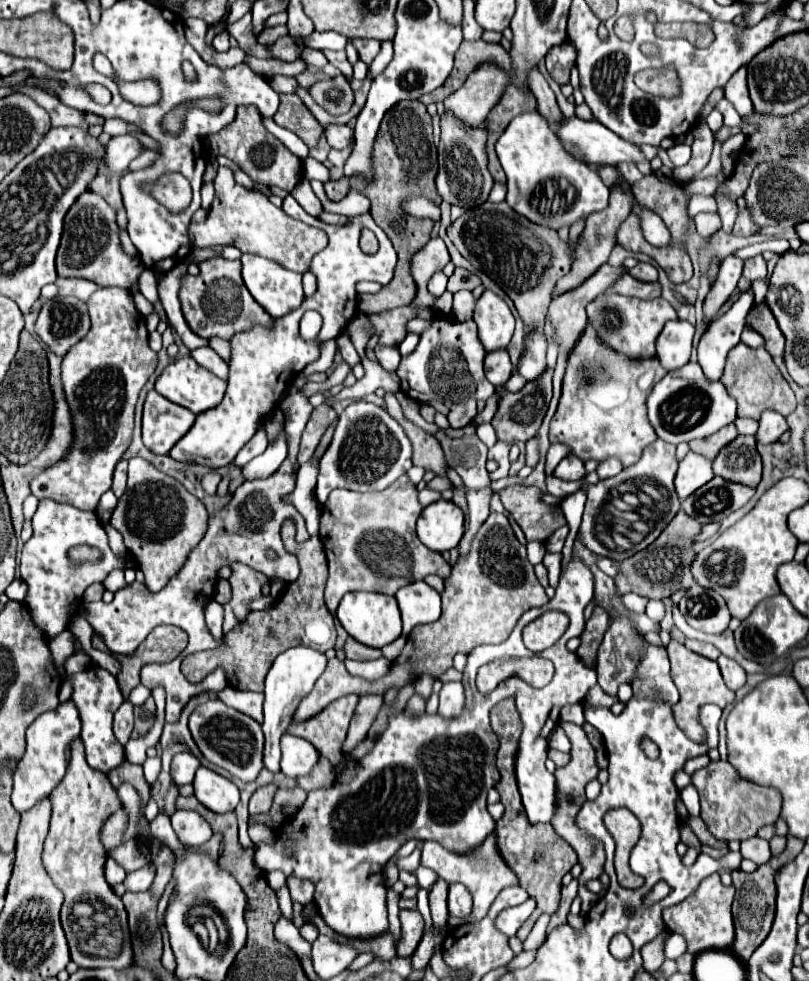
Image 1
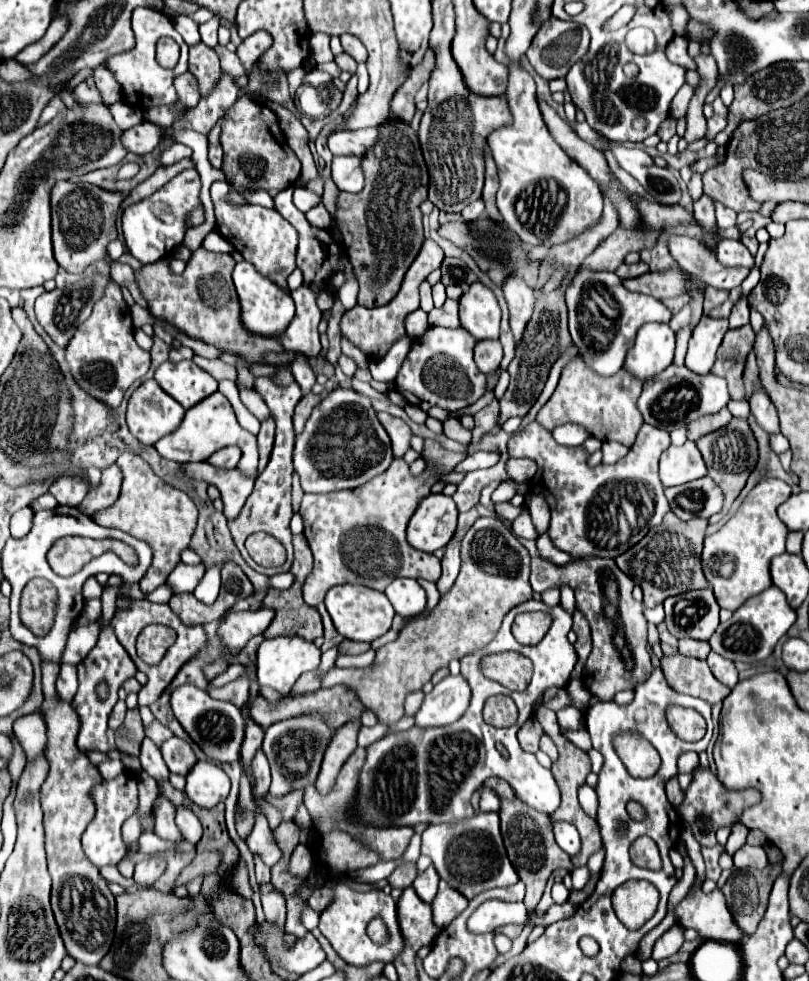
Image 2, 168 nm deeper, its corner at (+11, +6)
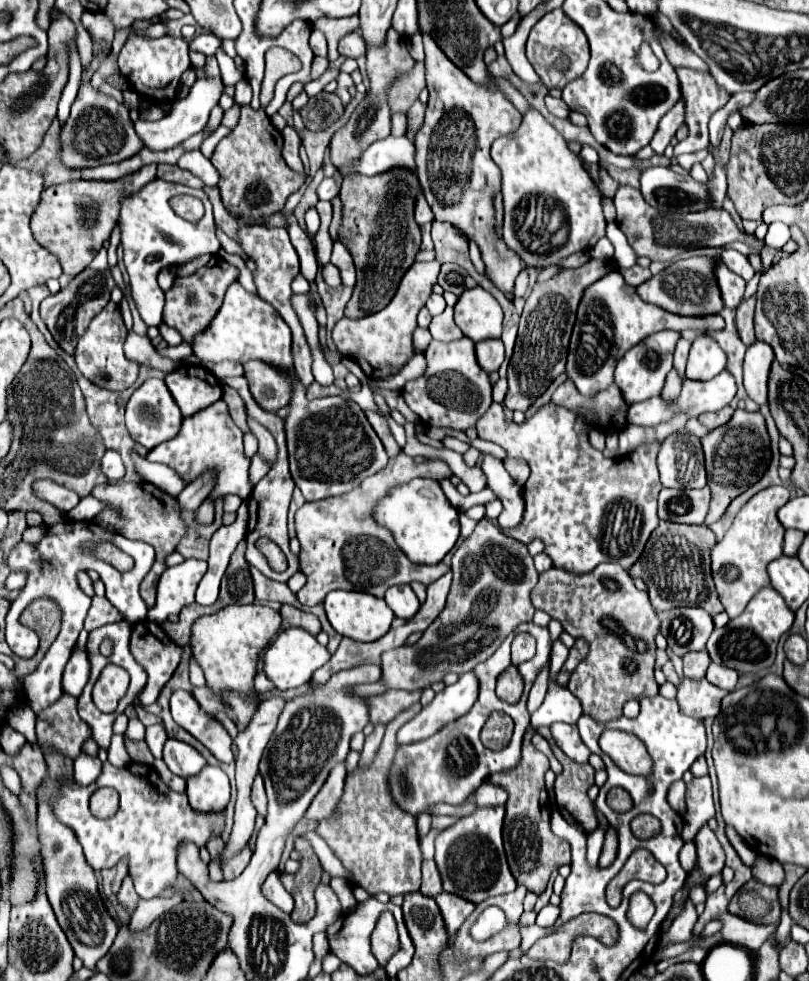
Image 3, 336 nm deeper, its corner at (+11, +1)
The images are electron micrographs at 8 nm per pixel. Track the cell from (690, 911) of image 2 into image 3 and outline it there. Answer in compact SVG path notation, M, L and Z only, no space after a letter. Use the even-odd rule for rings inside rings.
M721 913L715 919L723 923L719 931L723 941L745 947L749 951L757 951L767 939L767 935L775 933L775 927L759 927L757 923L747 923L745 919L739 919L737 915L731 913Z

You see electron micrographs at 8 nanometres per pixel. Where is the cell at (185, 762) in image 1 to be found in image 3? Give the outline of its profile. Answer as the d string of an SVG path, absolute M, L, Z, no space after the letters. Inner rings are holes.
M179 739L165 741L163 761L175 775L179 775L183 779L193 777L195 773L199 773L205 767L205 759L191 745L187 745Z

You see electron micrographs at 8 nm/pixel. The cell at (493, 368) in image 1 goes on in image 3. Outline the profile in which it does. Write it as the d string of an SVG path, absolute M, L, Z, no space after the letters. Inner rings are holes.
M493 339L493 341L479 341L477 343L477 361L479 367L487 373L493 373L501 367L505 357L503 351L503 341L501 339Z

